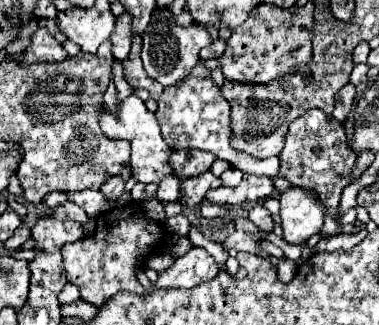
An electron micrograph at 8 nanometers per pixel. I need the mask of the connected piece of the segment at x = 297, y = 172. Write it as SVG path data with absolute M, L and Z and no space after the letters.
M311 108L301 118L289 124L289 132L285 136L285 146L281 150L281 170L279 176L289 180L295 186L313 188L319 198L325 202L329 210L339 206L339 196L343 186L349 184L349 174L353 174L353 166L357 162L357 154L349 150L343 124L335 118L329 118L323 110Z

